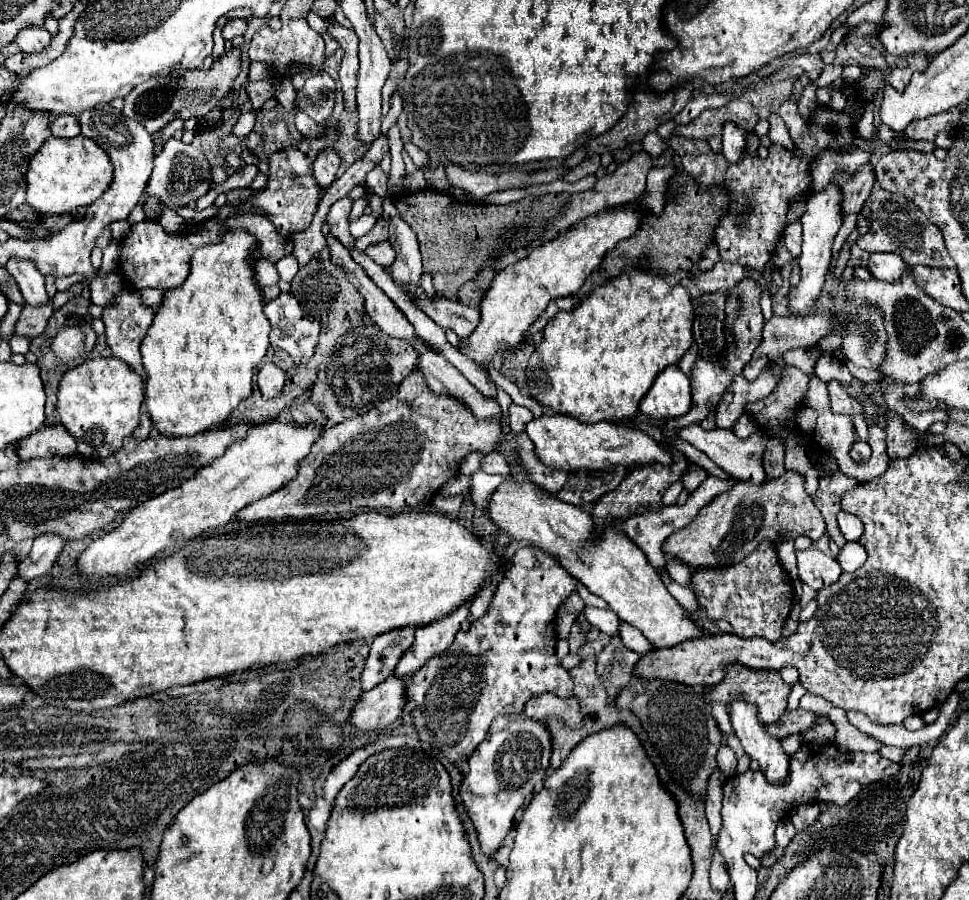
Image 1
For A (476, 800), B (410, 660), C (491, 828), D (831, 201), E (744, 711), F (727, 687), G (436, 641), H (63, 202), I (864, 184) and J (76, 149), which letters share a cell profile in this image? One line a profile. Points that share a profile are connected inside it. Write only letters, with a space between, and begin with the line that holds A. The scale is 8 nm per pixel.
A C
B G
D
E
F
H J
I

